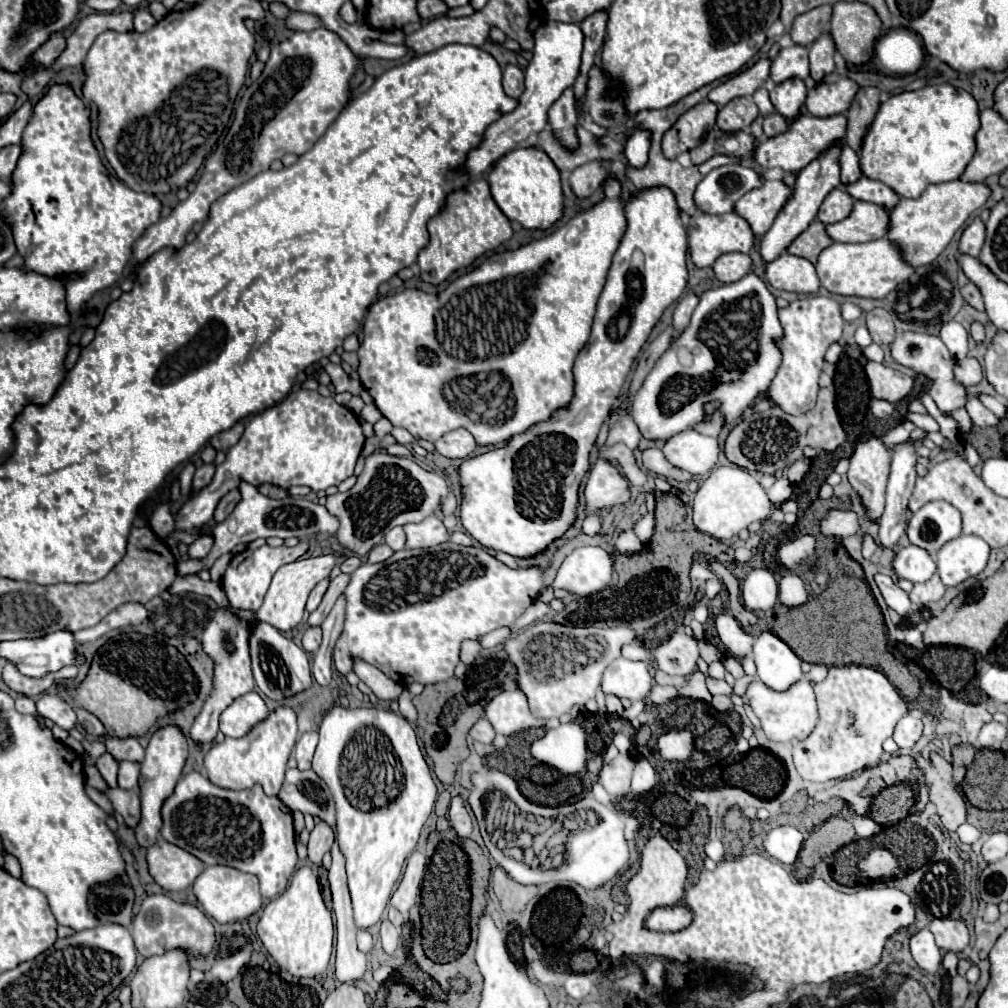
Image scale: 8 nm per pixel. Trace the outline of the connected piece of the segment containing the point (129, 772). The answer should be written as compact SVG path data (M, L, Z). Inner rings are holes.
M122 760L118 770L118 786L126 790L134 790L138 786L138 778L140 778L140 762Z

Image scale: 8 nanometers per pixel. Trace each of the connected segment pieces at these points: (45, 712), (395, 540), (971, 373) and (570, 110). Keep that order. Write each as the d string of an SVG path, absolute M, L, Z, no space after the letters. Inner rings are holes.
M42 694L36 700L38 714L44 718L54 720L64 730L72 730L76 726L76 712L70 704L66 704L58 694Z
M394 526L386 532L384 542L392 548L392 550L402 550L404 548L404 530L400 526Z
M964 358L964 360L958 360L956 362L956 378L964 384L964 386L974 386L982 380L982 366L978 364L976 358Z
M566 88L562 96L548 110L548 124L566 148L576 148L576 98L572 88Z

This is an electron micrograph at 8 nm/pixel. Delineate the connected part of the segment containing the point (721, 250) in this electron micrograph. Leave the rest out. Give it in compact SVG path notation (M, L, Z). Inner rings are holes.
M698 212L698 214L690 216L686 232L688 232L690 256L692 256L692 262L696 264L696 268L712 266L718 256L728 254L728 252L744 252L746 254L754 244L754 234L752 234L748 222L734 212L728 212L728 214L702 214L702 212Z

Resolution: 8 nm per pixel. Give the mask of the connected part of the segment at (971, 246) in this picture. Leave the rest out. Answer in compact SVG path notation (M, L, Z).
M974 218L962 232L960 238L960 252L970 254L970 256L978 256L984 244L984 236L986 236L986 226L982 222L982 218Z

